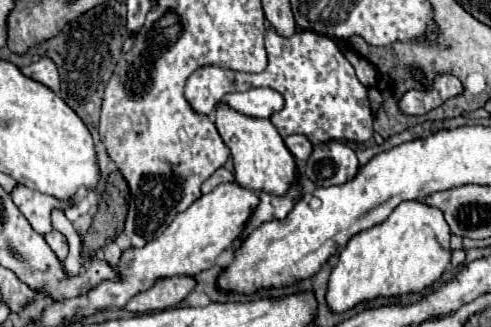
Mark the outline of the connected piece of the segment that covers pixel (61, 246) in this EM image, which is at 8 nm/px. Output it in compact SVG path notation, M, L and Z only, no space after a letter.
M51 230L51 232L45 234L43 238L45 238L45 242L51 246L51 250L57 254L57 258L63 262L63 260L67 258L67 252L69 252L67 238L65 238L61 232L57 232L57 230Z

